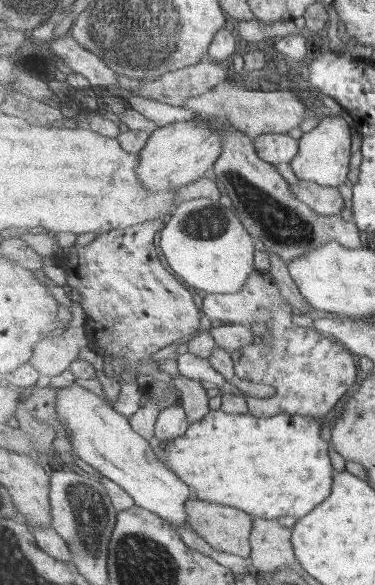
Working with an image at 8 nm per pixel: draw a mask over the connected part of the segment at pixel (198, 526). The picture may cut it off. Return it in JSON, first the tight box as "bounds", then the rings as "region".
{"bounds":[186,498,255,559],"region":[[[200,498],[186,501],[186,514],[188,514],[188,522],[195,535],[200,536],[214,549],[250,559],[250,553],[252,553],[250,537],[255,518],[252,514]]]}

